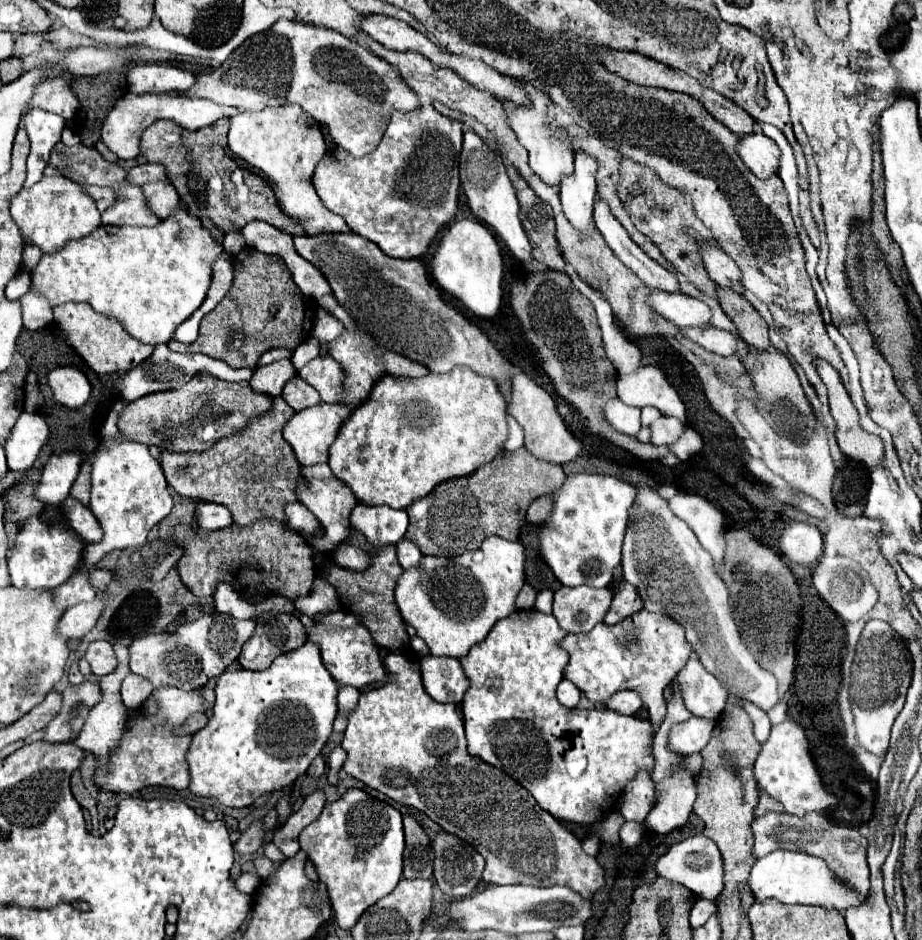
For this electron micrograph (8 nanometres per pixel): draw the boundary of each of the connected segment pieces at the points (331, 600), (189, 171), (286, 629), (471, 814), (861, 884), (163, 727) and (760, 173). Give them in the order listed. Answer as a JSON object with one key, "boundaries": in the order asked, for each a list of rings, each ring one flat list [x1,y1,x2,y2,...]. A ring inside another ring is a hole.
{"boundaries":[[[316,577,312,591,314,593,308,593,306,597,300,597,294,601,298,613,312,617,322,611,338,611,340,609,337,593,331,590,331,585,328,585,324,579]],[[224,117,224,119,218,119,210,127,189,131,174,121,156,121,142,135,142,141,140,141,142,157,148,163,166,165,170,183,176,187,176,191,178,191,182,203,186,203,188,211,200,219,206,219,206,217,212,219,216,223,216,227,222,229,224,233,240,231,248,221,262,219,262,221,266,221,266,223,274,225,276,229,286,231,290,235,304,235,302,225,298,225,296,221,292,221,292,217,286,217,282,213,270,185,264,179,260,179,258,175,250,173,248,169,242,169,236,163,236,159,232,159,226,153,228,123,230,123,230,119],[238,169,242,173,250,173,250,179,244,177,246,191,242,191,242,193,240,193,240,187,230,179,232,173],[212,177,220,177,220,181,222,181,220,189,214,189,210,185]],[[270,611,258,617,258,627,252,639,256,645,252,641,246,643,238,661,244,669,262,671,268,669,280,653,298,649,302,643,306,643,308,637,298,615]],[[390,653,384,659,388,675,394,675,398,683,384,683,382,687,362,691,358,705,348,715,348,727,344,731,342,749,346,751,346,761,342,763,344,771,354,779,360,779,368,787,384,793,396,803,406,803,426,813,436,821,446,833,452,833,468,841,482,857,486,857,484,881,490,885,568,885,582,897,592,897,604,885,604,869,594,859,601,847,599,833,601,822,591,826,585,840,580,843,578,837,566,829,558,819,536,803,536,799,510,775,490,767,482,759,472,757,466,751,464,721,454,703,438,703,428,697,418,661,412,661,404,655]],[[766,813,764,817,754,819,752,831,756,837,754,857,768,855,776,849,802,851,808,855,816,855,816,857,824,859,842,881,846,881,848,885,854,885,862,899,868,897,868,891,870,891,870,871,868,871,868,863,866,863,868,839,862,837,858,833,858,829,836,825,822,813,810,813,804,819,788,815,788,813]],[[160,687,152,693,158,699,160,711,156,715,148,715,144,709,138,709,134,719,126,721,126,729,122,735,122,743,116,749,114,757,108,761,110,771,102,771,96,767,94,771,94,783,104,791,114,793,134,793,150,785,160,787,172,787,172,789,186,789,188,787,188,763,186,763,186,751,190,745,190,735,176,737,172,731,182,725,188,715,196,711,206,711,202,697,198,691,182,691,176,687]],[[762,131,740,137,738,155,758,179,768,179,778,173,780,149]]]}

